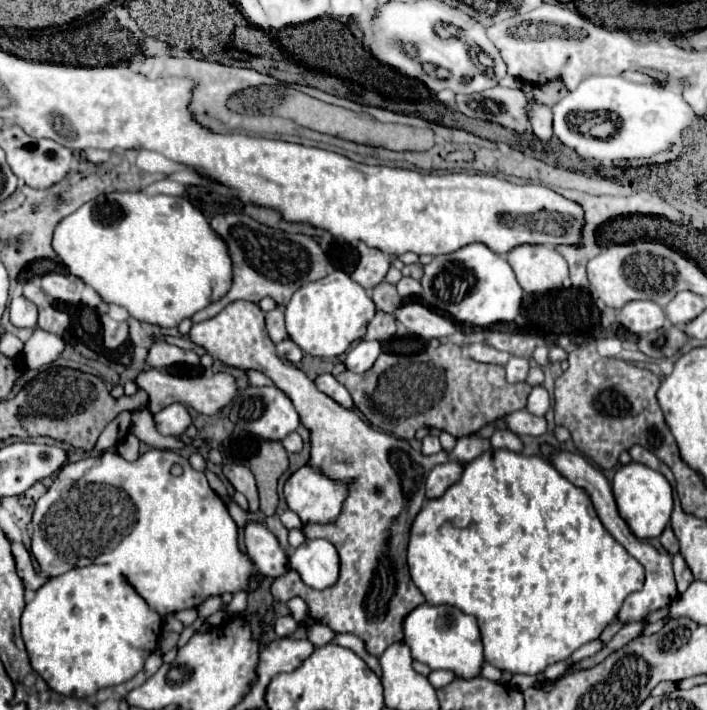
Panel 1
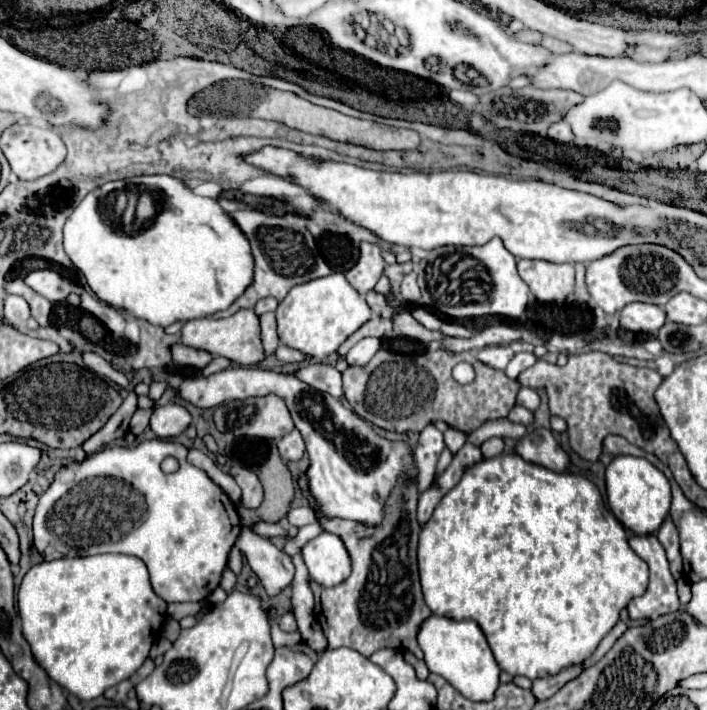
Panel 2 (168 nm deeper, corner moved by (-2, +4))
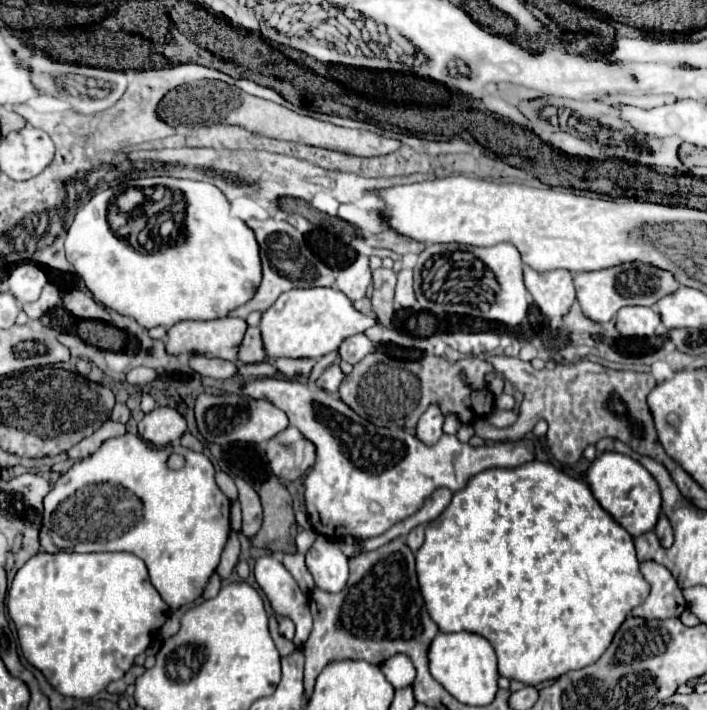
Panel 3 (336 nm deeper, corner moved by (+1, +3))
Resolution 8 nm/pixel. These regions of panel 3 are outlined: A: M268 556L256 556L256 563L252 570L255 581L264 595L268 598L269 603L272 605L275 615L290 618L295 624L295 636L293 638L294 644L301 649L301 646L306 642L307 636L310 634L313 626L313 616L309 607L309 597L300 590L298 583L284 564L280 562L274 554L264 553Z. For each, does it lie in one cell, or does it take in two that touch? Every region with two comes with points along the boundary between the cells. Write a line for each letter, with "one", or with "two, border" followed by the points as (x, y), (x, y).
A: one

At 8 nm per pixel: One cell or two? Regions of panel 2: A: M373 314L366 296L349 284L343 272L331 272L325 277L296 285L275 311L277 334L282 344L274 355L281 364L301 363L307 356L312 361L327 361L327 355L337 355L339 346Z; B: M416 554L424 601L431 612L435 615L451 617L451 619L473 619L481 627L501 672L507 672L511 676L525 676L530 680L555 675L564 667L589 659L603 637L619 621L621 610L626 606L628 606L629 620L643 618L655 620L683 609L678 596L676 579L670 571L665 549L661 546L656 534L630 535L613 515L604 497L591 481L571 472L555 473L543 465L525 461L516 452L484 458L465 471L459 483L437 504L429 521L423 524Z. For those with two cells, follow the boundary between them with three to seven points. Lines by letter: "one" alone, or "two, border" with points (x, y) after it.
A: two, border (282, 344), (296, 348), (306, 356)
B: two, border (629, 534), (628, 545), (648, 566), (649, 574), (645, 590), (635, 596), (628, 605)

